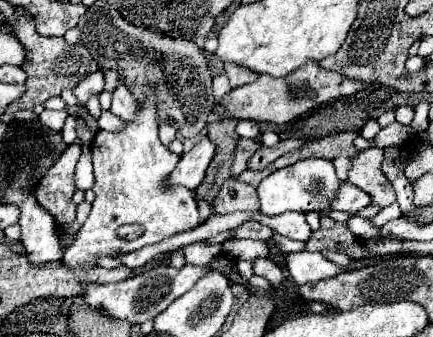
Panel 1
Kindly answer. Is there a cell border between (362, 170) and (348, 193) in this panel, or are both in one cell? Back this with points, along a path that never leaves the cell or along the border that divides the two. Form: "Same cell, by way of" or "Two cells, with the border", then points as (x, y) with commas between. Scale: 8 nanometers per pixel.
Two cells, with the border (348, 181), (358, 186), (358, 188), (362, 188), (362, 190), (364, 190), (366, 194), (370, 195), (369, 207)

